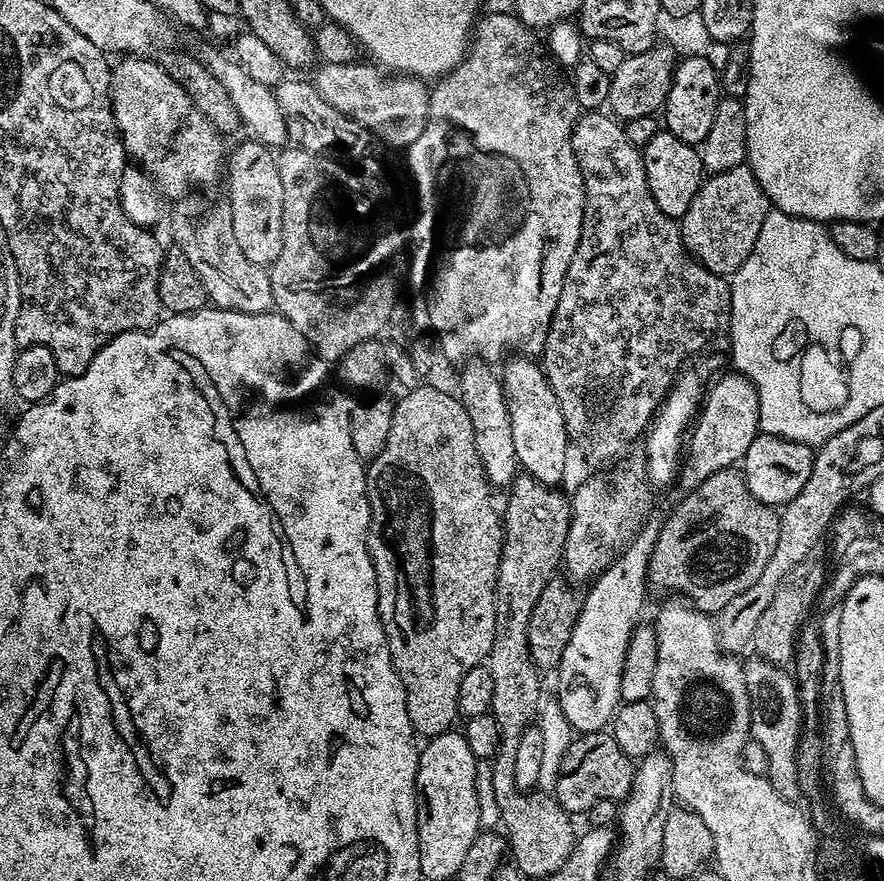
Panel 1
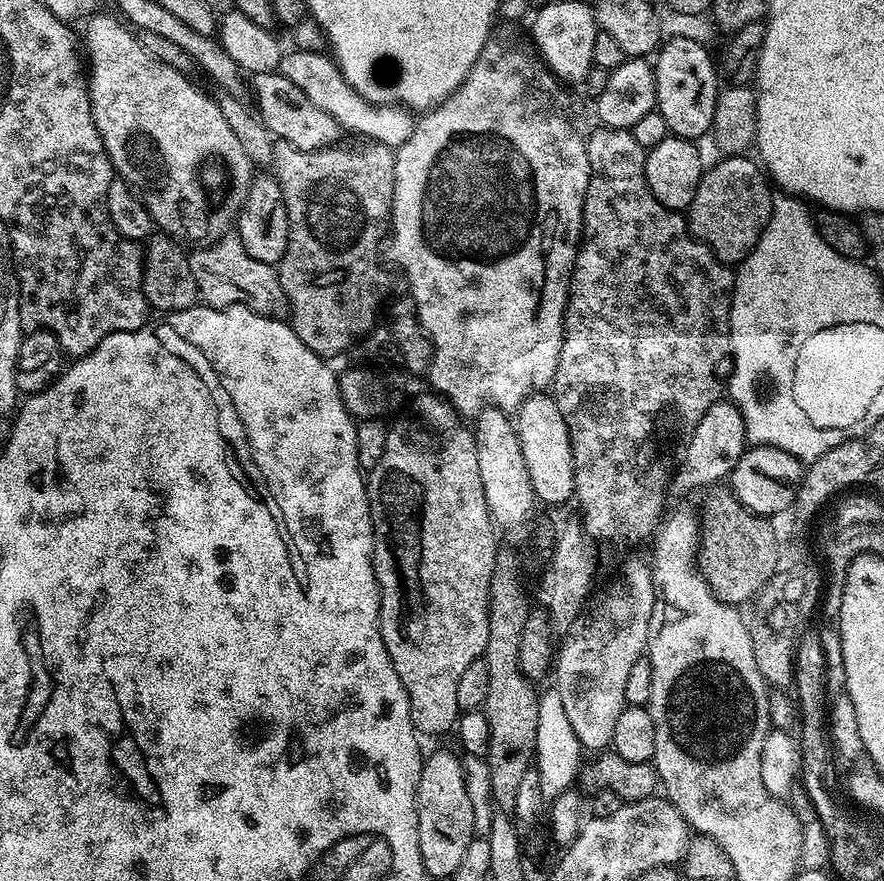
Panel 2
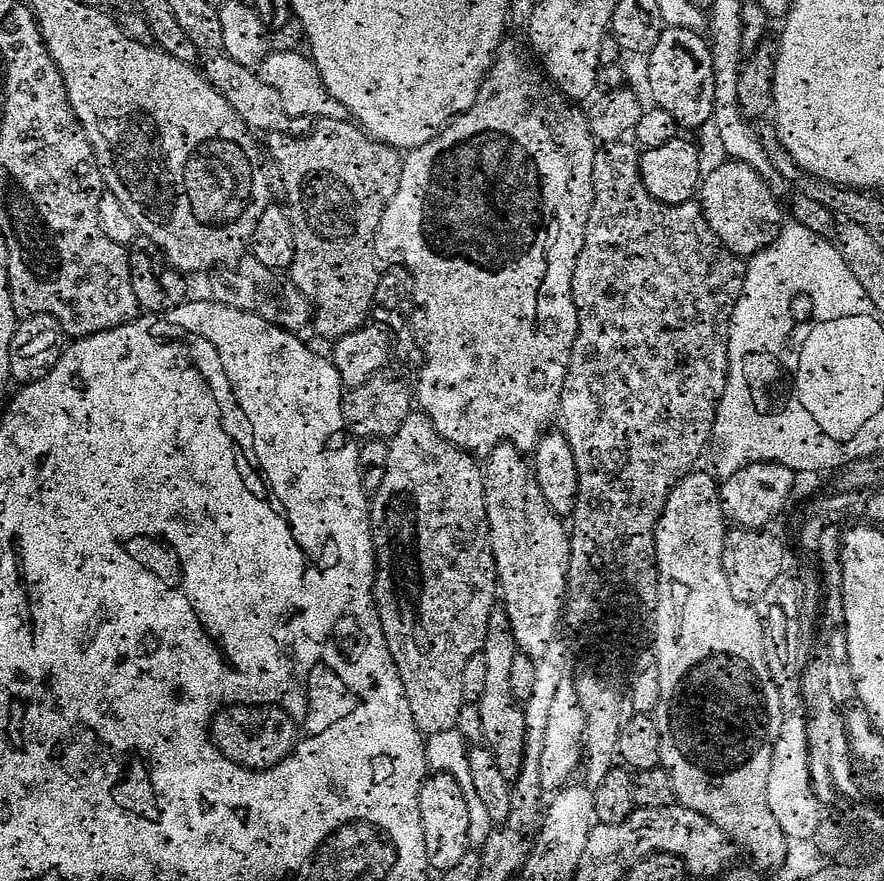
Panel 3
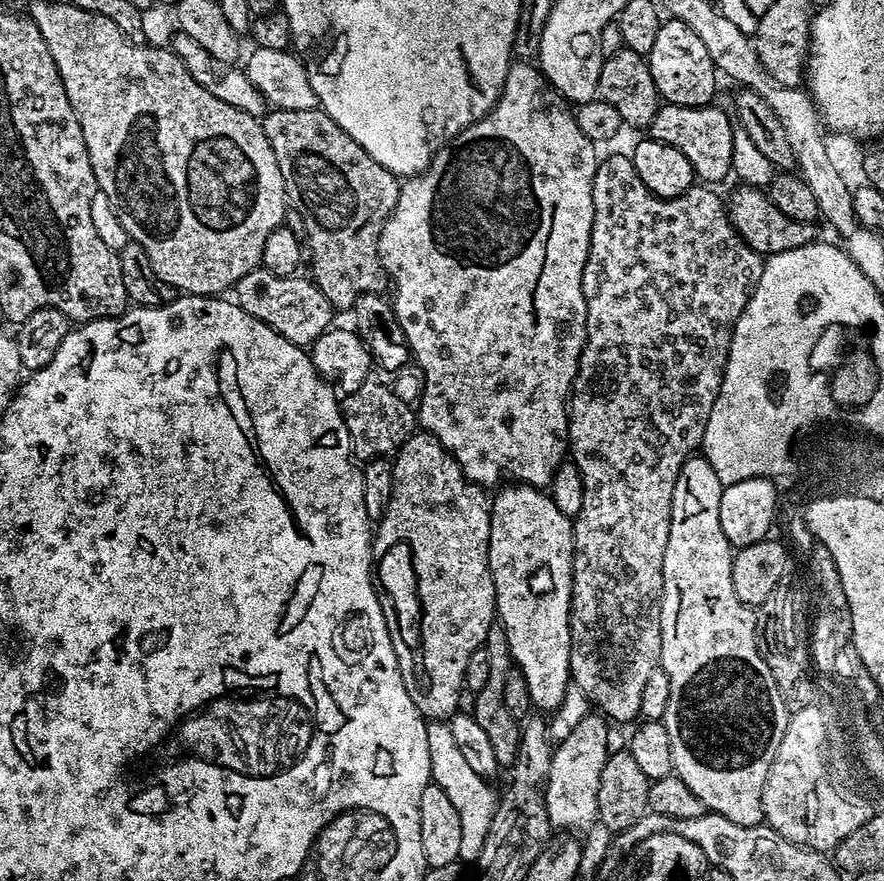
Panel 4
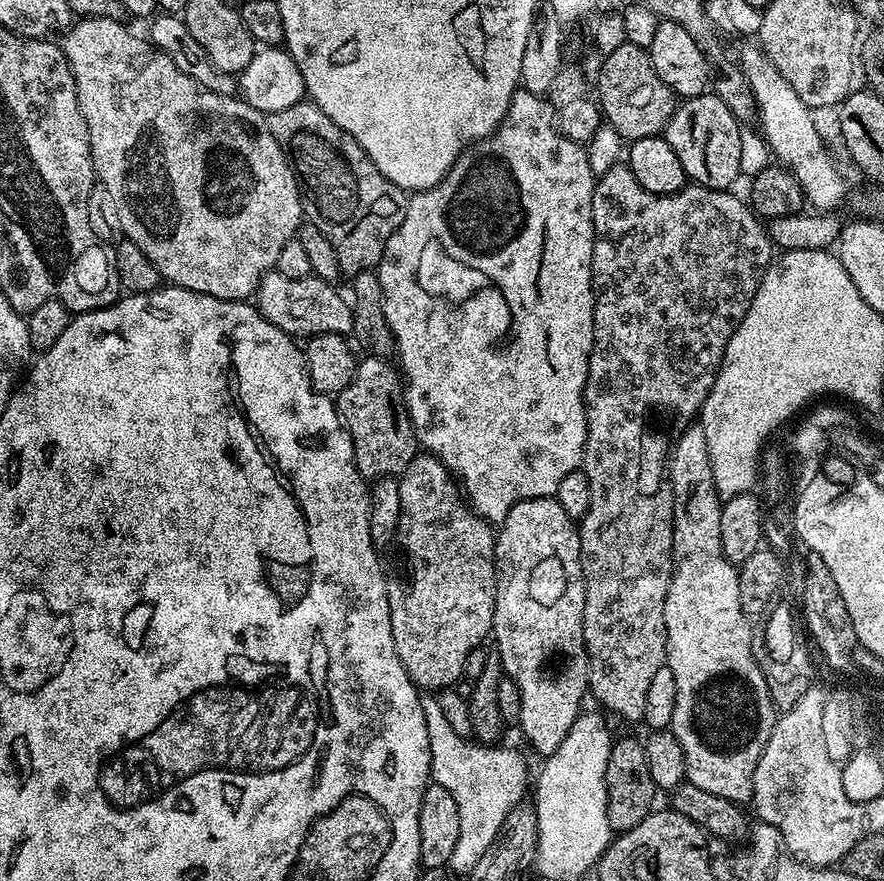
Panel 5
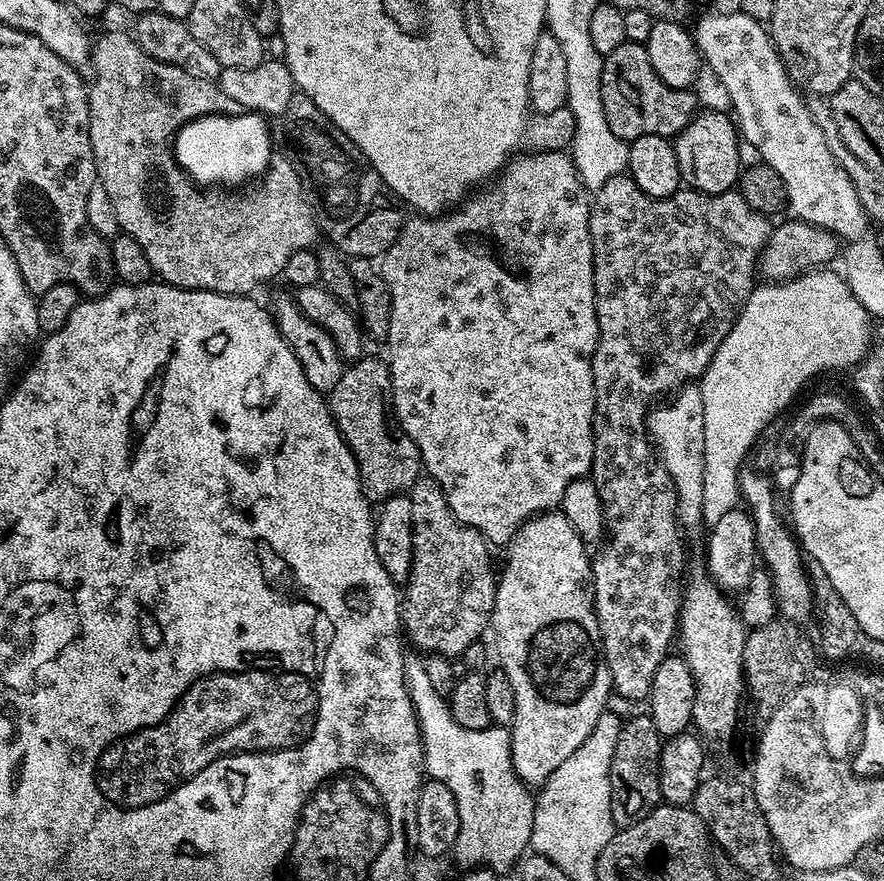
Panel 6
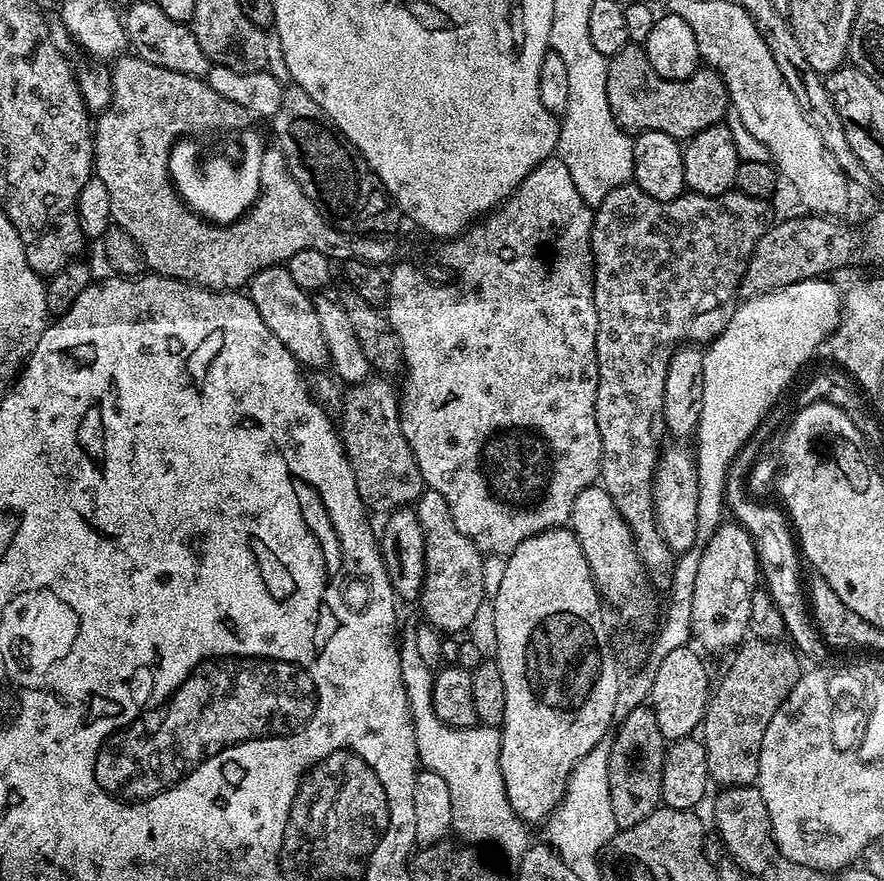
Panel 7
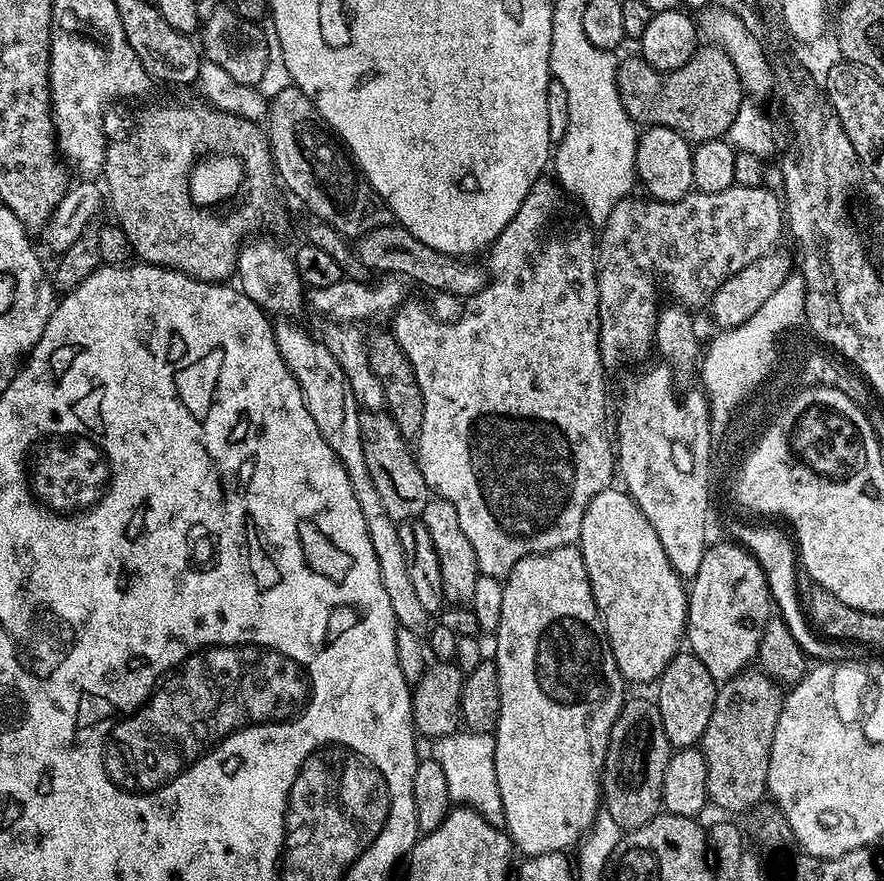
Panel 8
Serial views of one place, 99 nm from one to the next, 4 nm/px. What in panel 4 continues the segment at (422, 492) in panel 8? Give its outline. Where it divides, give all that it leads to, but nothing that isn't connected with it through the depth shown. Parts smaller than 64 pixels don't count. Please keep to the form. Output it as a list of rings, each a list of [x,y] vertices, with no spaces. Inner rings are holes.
[[[373,374],[358,386],[358,390],[347,393],[340,405],[346,430],[352,435],[352,447],[361,461],[391,457],[414,434],[418,416],[412,408],[388,385],[389,377]]]

